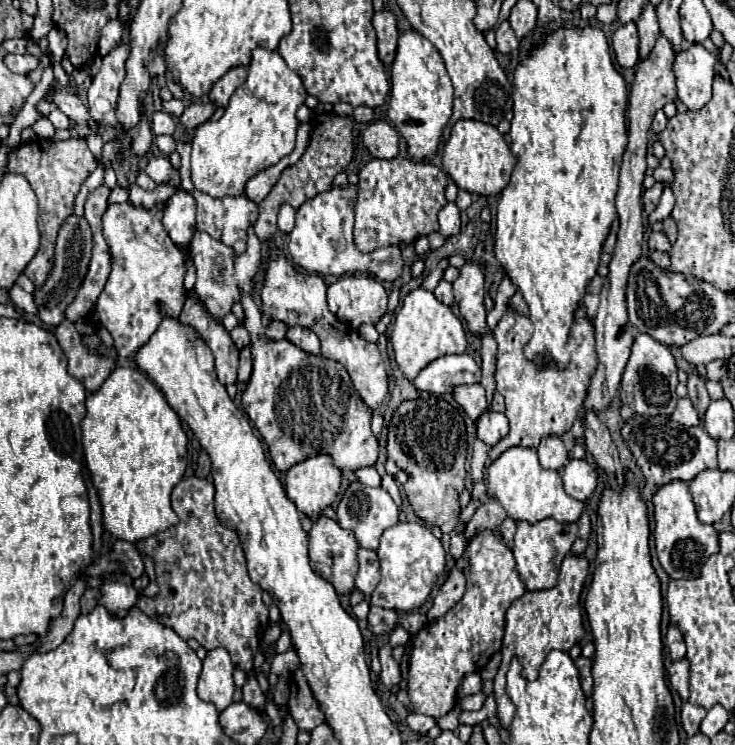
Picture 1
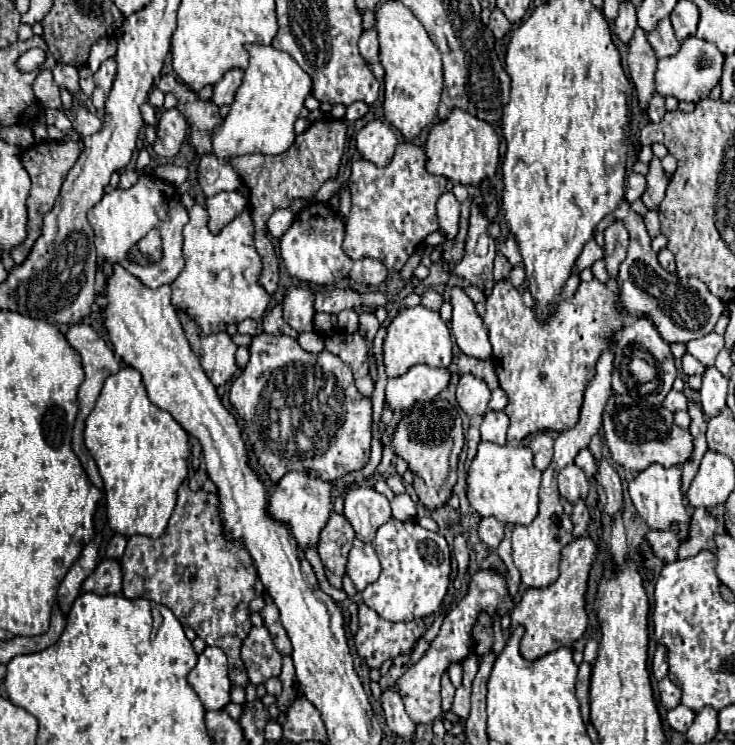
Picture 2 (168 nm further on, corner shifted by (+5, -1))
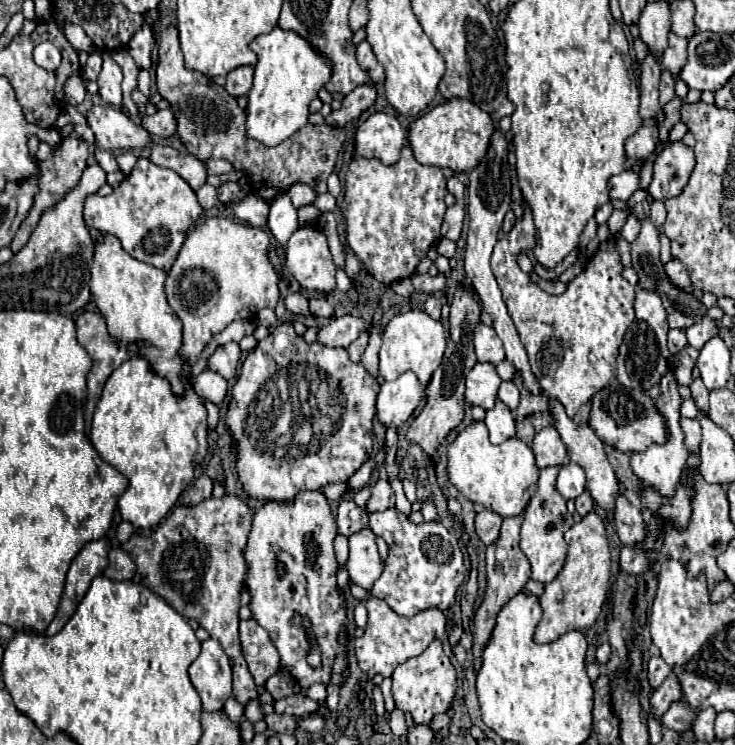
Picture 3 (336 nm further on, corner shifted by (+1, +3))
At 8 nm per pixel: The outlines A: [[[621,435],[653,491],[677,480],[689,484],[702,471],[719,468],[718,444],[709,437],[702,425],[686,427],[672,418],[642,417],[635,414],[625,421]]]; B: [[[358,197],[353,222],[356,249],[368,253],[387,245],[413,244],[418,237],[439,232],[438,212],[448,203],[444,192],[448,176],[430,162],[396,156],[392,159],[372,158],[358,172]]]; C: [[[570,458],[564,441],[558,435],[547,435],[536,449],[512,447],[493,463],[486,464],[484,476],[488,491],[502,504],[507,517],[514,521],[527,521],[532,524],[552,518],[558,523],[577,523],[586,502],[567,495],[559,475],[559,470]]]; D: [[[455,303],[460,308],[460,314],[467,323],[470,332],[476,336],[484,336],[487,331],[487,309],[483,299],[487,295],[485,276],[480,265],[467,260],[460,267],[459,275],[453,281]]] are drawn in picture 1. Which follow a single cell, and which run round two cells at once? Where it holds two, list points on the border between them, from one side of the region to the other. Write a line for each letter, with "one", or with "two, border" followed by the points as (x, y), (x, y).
A: one
B: one
C: two, border (536, 449), (539, 464), (543, 468), (558, 471)
D: one

